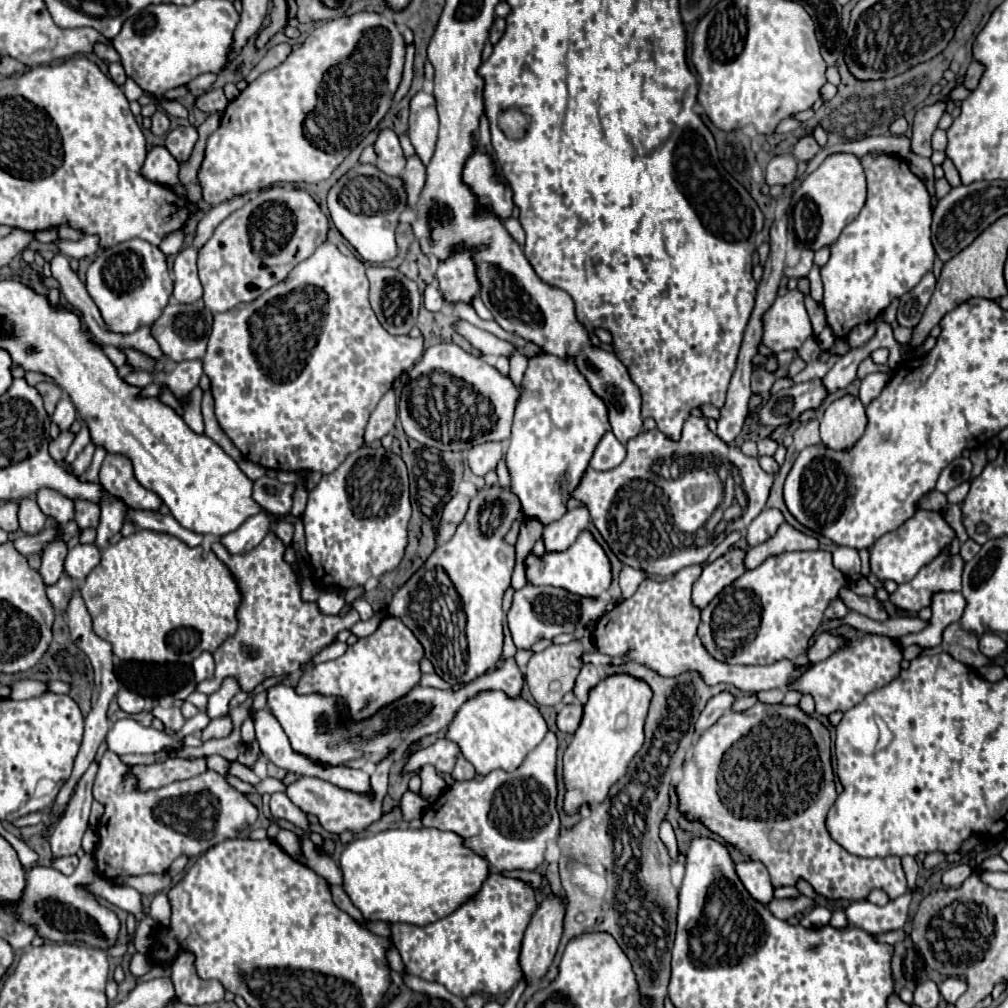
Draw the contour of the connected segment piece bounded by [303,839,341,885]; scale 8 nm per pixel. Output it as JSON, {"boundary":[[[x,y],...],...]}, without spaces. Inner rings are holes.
{"boundary":[[[303,839],[303,855],[309,859],[307,865],[311,865],[319,875],[327,877],[327,881],[331,885],[341,885],[341,881],[339,881],[341,875],[339,875],[337,863],[329,855],[317,855],[311,839]]]}

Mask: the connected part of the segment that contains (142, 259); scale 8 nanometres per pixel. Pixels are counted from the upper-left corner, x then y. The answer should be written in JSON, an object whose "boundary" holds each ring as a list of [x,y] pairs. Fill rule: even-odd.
{"boundary":[[[131,239],[109,249],[101,249],[91,261],[85,279],[87,291],[93,291],[93,301],[99,307],[107,327],[119,333],[133,333],[139,327],[151,327],[173,293],[167,255],[143,239]]]}

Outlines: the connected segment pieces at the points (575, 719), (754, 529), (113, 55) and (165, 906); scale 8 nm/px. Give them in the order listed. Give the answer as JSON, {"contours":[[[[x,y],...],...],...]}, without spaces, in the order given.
{"contours":[[[[571,703],[565,705],[559,713],[557,713],[557,727],[563,733],[573,733],[579,723],[581,723],[581,713],[583,713],[583,705],[581,703]]],[[[765,507],[749,525],[747,529],[747,541],[749,545],[759,545],[763,541],[767,541],[771,535],[775,535],[777,527],[783,523],[783,515],[779,509],[769,509]]],[[[97,45],[95,47],[95,53],[101,57],[101,59],[107,59],[111,63],[119,63],[119,53],[113,49],[113,47],[105,47],[105,45]]],[[[157,893],[157,897],[151,901],[149,915],[161,925],[167,923],[167,915],[171,915],[171,907],[169,907],[169,901],[167,901],[165,893]]]]}

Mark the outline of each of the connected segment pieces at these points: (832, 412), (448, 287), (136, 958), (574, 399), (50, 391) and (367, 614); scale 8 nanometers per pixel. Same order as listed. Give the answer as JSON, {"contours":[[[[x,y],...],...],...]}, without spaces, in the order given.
{"contours":[[[[845,395],[825,409],[821,419],[821,441],[833,451],[851,449],[861,439],[865,425],[865,407],[857,397]]],[[[455,253],[445,263],[439,263],[437,279],[445,301],[471,301],[479,293],[479,283],[475,277],[475,265],[471,253]]],[[[133,953],[133,955],[131,955],[129,971],[131,971],[135,977],[145,975],[149,969],[151,969],[151,963],[149,963],[149,957],[147,957],[147,955],[141,955],[141,953]]],[[[539,353],[535,357],[529,357],[529,365],[521,383],[521,395],[515,407],[513,433],[509,437],[509,445],[505,453],[505,461],[511,473],[511,489],[519,497],[527,517],[535,517],[543,521],[543,525],[549,525],[551,521],[563,517],[563,513],[567,511],[565,501],[569,499],[569,493],[577,487],[597,443],[607,431],[611,431],[607,405],[603,403],[601,397],[597,397],[591,391],[587,379],[577,369],[573,357],[561,359],[549,353]]],[[[41,381],[41,383],[37,383],[37,385],[35,385],[35,389],[37,389],[37,391],[39,391],[39,395],[43,397],[45,411],[47,411],[49,415],[53,415],[53,409],[55,409],[57,401],[61,399],[63,391],[61,391],[55,383],[49,383],[49,381]]],[[[363,599],[354,600],[352,606],[359,613],[361,620],[368,620],[374,615],[371,605]]]]}

